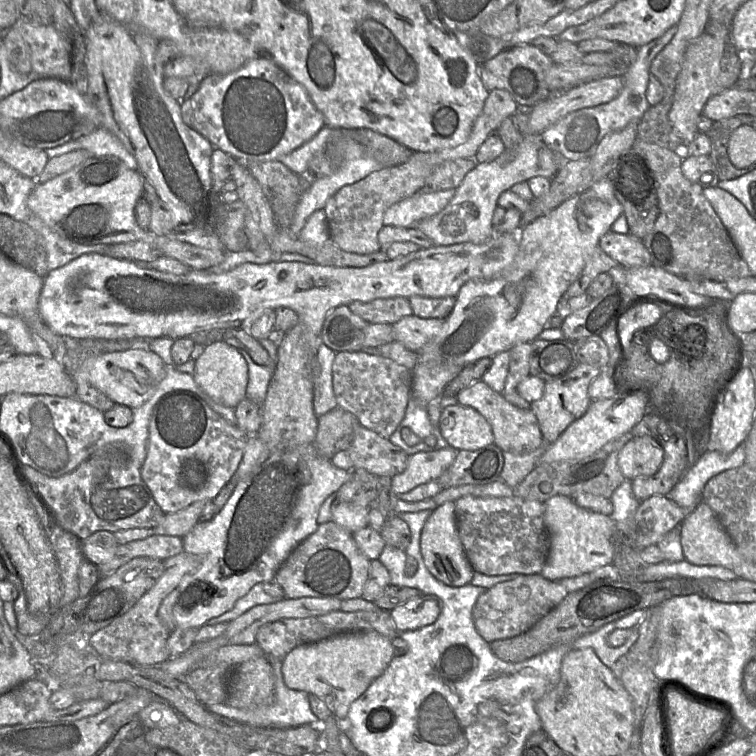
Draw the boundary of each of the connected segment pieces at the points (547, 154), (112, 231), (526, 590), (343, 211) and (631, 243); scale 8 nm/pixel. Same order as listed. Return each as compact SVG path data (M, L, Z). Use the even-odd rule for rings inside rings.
M523 135L523 140L515 148L505 149L493 161L477 163L465 175L450 202L439 213L421 220L415 226L433 242L434 246L464 242L482 244L494 235L492 215L498 206L498 198L504 191L534 177L551 179L557 172L554 153L541 136Z
M93 156L44 183L36 181L27 205L50 229L79 244L112 244L141 240L191 269L204 270L222 263L227 255L225 250L197 247L169 235L157 235L138 225L134 209L142 197L144 180L138 169L129 168L116 156Z
M541 574L519 575L486 589L478 597L472 611L475 628L488 643L515 637L532 628L567 595L558 581L549 581Z
M419 152L400 165L384 167L368 174L363 179L342 187L330 197L325 206L330 241L344 251L370 254L381 249L378 233L384 226L385 211L393 204L419 192L433 166L419 158Z
M608 231L600 238L599 247L623 268L652 265L643 241L629 233Z

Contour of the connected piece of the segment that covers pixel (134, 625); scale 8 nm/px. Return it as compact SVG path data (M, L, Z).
M183 550L164 561L164 573L126 613L116 618L105 628L88 636L88 644L102 659L122 661L142 666L153 666L169 659L167 640L171 631L158 617L158 609L163 599L173 591L182 577L196 570L201 559Z

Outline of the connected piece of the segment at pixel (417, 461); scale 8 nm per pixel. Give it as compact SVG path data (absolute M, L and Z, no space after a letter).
M449 446L409 456L406 469L392 477L391 493L395 501L403 493L437 480L453 463L456 454L457 450Z

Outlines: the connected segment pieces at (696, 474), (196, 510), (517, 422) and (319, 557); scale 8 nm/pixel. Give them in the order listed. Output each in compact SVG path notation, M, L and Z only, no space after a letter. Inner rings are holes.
M744 443L730 454L707 451L684 473L667 497L680 506L687 515L702 501L703 489L712 477L723 471L740 467L744 461Z
M200 500L179 511L166 514L159 525L154 527L153 535L167 535L182 538L197 522L200 514L210 500Z
M481 379L459 391L456 398L458 404L471 407L485 417L492 428L494 445L503 452L525 454L543 444L544 439L533 411L512 405L504 398L502 393L494 391Z
M330 521L319 525L277 570L275 581L287 598L336 598L350 600L360 598L368 579L370 560L359 550L349 531Z

